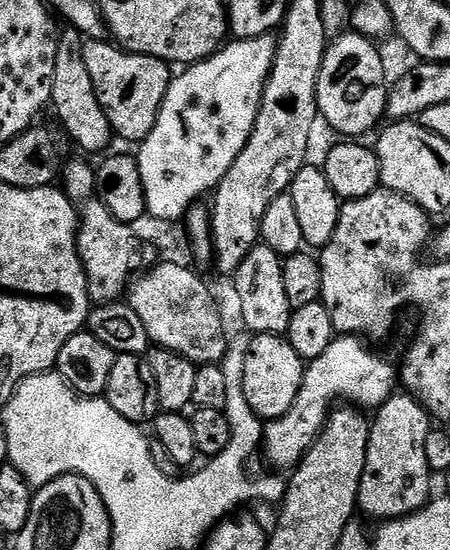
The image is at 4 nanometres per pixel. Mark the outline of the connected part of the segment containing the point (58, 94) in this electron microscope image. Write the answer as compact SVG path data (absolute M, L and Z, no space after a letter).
M71 28L65 31L58 48L50 106L53 111L56 109L56 118L64 125L63 133L69 139L72 137L86 153L96 154L114 142L112 125L110 120L106 120L106 112L102 112L102 104L94 92L94 80L90 80L90 72L86 69L82 36Z

